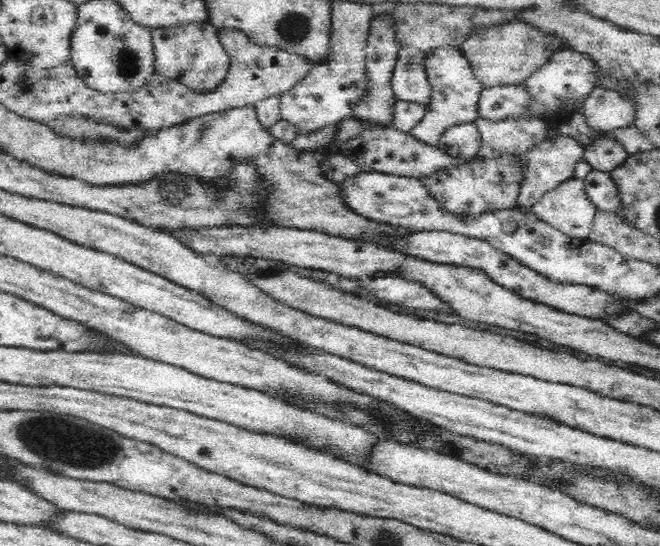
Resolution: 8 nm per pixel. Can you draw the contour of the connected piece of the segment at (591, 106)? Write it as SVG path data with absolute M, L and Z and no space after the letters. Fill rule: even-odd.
M596 87L585 100L582 111L592 131L611 133L625 126L635 126L637 102L615 90Z

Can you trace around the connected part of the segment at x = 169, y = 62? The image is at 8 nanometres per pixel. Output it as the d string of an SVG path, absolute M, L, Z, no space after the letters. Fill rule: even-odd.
M190 23L182 27L151 29L154 72L174 77L196 93L215 91L225 83L230 70L230 55L220 41L220 32L210 23Z

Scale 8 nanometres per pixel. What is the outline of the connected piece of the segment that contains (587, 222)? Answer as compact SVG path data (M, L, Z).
M579 178L563 182L556 189L546 193L534 206L531 206L531 210L546 224L561 230L570 237L584 240L591 233L594 217L597 213L596 206L592 204L592 201L586 195L585 180Z

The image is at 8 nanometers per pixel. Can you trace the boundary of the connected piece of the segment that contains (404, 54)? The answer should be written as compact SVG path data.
M400 48L391 85L398 99L408 103L418 103L427 108L430 104L430 83L424 69L426 53Z

